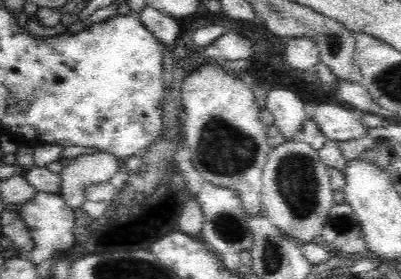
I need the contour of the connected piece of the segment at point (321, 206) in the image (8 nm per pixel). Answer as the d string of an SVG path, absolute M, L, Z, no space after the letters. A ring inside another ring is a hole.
M294 141L273 147L264 166L262 214L301 244L312 242L322 234L324 222L337 204L333 198L328 168L314 147Z

